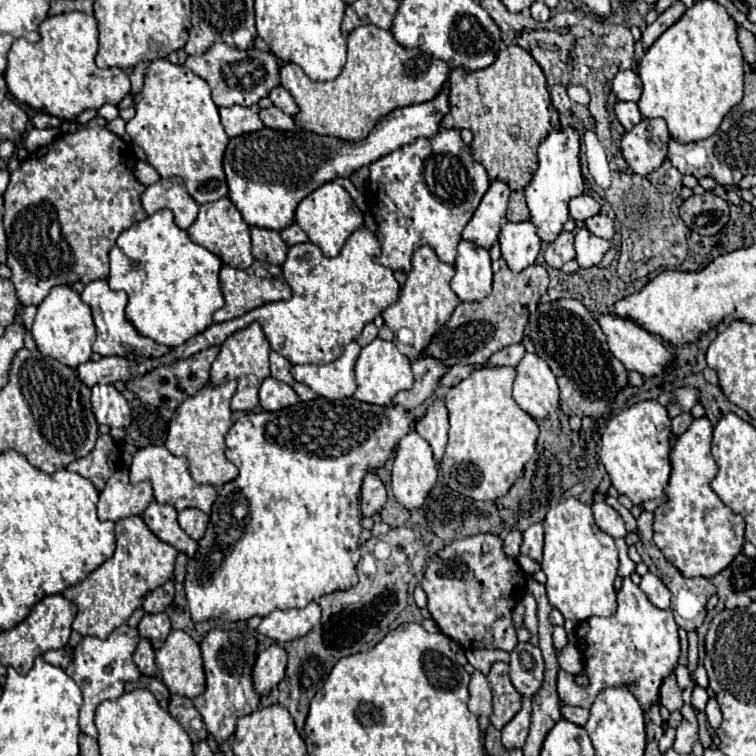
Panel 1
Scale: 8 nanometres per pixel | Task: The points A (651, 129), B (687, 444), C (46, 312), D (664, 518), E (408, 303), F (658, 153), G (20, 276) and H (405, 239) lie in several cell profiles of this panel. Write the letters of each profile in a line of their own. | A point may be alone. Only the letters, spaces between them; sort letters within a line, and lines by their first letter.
A F
B D
C
E
G
H

